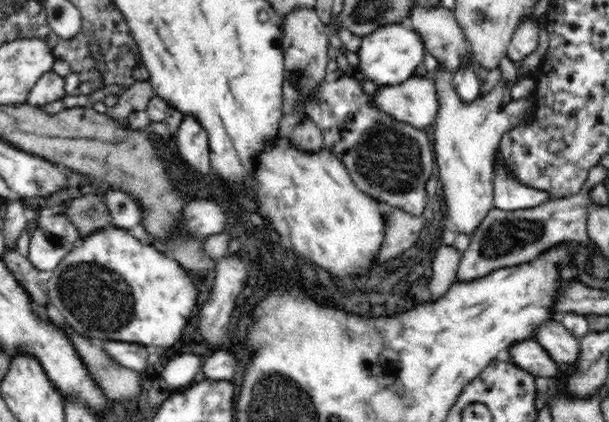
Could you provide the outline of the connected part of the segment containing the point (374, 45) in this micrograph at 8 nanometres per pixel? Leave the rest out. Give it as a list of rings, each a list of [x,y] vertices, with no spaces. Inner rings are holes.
[[[385,24],[379,26],[375,31],[362,36],[359,50],[359,73],[365,75],[365,79],[371,80],[378,86],[397,85],[407,81],[414,75],[415,69],[423,63],[425,59],[425,44],[419,33],[413,28],[408,28],[405,24]]]

